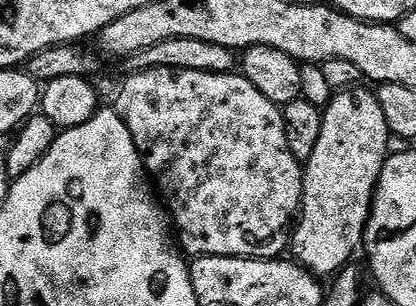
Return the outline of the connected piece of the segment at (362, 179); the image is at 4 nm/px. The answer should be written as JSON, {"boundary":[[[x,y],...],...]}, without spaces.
{"boundary":[[[361,90],[334,94],[323,111],[323,133],[319,133],[315,153],[303,167],[303,197],[293,251],[296,262],[318,277],[336,276],[362,246],[377,179],[389,155],[387,117],[383,117],[376,94]]]}

